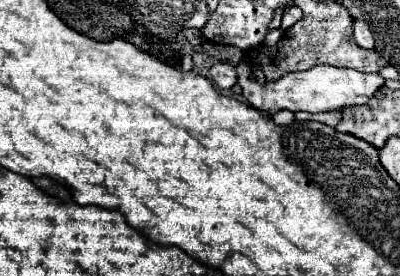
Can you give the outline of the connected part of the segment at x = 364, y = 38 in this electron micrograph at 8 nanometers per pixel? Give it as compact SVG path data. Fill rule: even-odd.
M355 21L355 41L357 41L357 45L359 47L363 47L363 49L373 49L373 45L375 45L375 41L373 41L373 33L371 33L371 29L367 27L367 23L363 23L363 21Z

